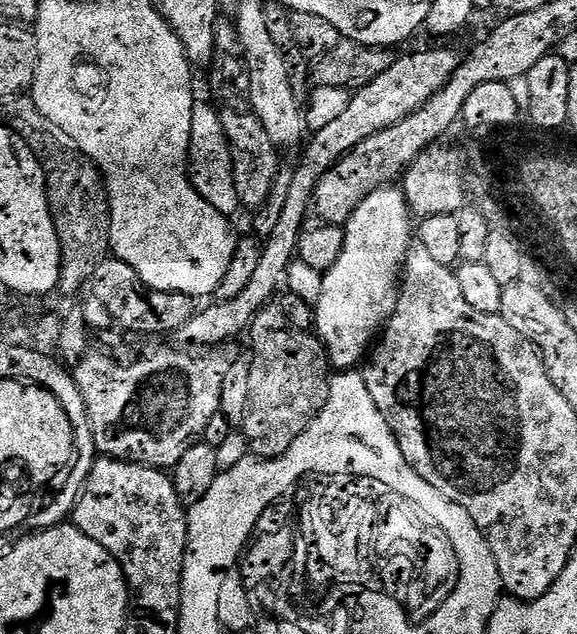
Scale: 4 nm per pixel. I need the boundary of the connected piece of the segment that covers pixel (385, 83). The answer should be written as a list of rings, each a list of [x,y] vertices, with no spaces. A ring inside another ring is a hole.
[[[431,48],[428,52],[411,52],[408,56],[400,55],[389,66],[389,70],[385,70],[385,74],[373,78],[369,86],[358,89],[352,95],[349,107],[340,117],[336,118],[330,126],[325,126],[325,130],[314,133],[306,141],[302,149],[303,157],[295,164],[295,173],[293,182],[290,183],[285,210],[282,211],[273,234],[269,235],[262,245],[257,270],[254,271],[253,278],[245,290],[242,290],[237,298],[219,303],[211,302],[208,308],[200,307],[195,316],[189,318],[185,326],[181,326],[177,334],[178,339],[183,339],[184,341],[180,341],[187,346],[223,346],[219,344],[241,335],[242,332],[244,335],[250,329],[256,314],[276,299],[281,285],[287,279],[289,266],[297,259],[299,239],[308,223],[307,215],[309,217],[312,215],[315,191],[321,178],[342,156],[348,156],[357,145],[365,142],[365,138],[381,130],[389,130],[389,126],[397,126],[397,122],[421,110],[421,106],[425,106],[425,102],[429,102],[429,98],[433,98],[433,94],[437,94],[444,88],[449,78],[453,78],[460,63],[460,53],[455,53],[451,48]]]

